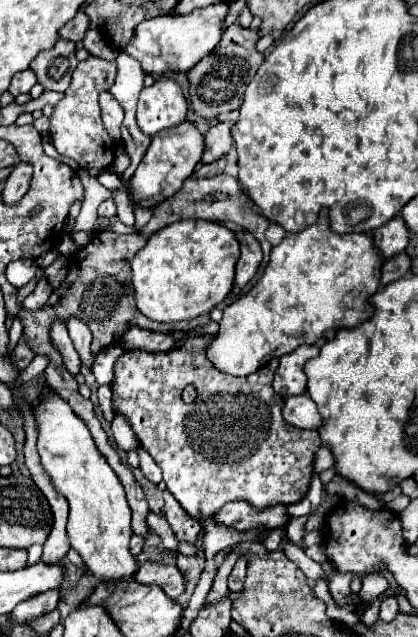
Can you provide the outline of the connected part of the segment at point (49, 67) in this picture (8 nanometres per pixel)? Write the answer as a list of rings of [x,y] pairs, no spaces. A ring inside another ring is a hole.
[[[59,39],[51,51],[41,51],[31,61],[31,69],[35,71],[39,83],[51,91],[65,91],[75,67],[75,43],[63,39]]]

